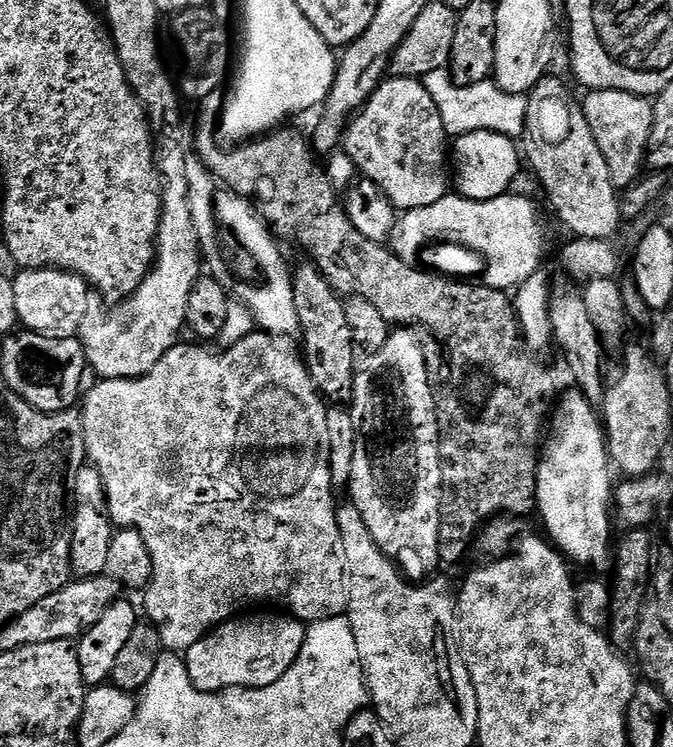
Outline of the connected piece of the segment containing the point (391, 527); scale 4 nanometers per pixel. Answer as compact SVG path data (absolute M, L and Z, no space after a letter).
M411 330L389 331L386 346L373 354L367 363L365 368L363 365L356 373L356 385L350 401L356 431L350 502L358 514L362 514L362 522L366 522L366 530L370 530L372 541L399 568L401 576L409 582L424 582L442 564L438 554L442 465L436 407L432 388L428 384L426 358L420 337Z

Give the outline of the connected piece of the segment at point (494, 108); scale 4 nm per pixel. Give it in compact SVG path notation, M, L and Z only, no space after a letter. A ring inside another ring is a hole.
M447 68L431 71L422 78L422 83L438 106L447 137L465 136L480 129L513 138L523 135L528 113L528 99L525 95L506 94L492 80L484 80L482 83L475 83L474 86L458 87Z

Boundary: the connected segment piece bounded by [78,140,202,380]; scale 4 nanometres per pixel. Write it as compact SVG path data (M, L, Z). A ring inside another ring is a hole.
M176 140L159 141L158 167L162 177L162 195L164 197L164 209L160 211L160 229L156 235L156 259L152 265L152 271L147 278L140 283L138 290L127 300L109 307L109 312L103 312L96 306L89 307L88 313L82 318L82 326L78 333L78 339L82 342L84 353L88 359L88 368L96 371L95 374L102 380L137 380L146 375L181 339L180 331L185 331L188 319L186 318L186 306L190 302L190 290L194 290L194 282L202 275L202 257L200 255L200 243L198 242L198 230L194 230L194 214L191 210L188 197L188 183L186 182L186 162L188 156L184 148Z

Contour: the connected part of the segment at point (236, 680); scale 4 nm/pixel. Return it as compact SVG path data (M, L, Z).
M288 614L272 615L276 616L227 620L194 642L182 656L192 685L203 692L221 692L227 688L265 688L278 682L302 650L306 624Z

